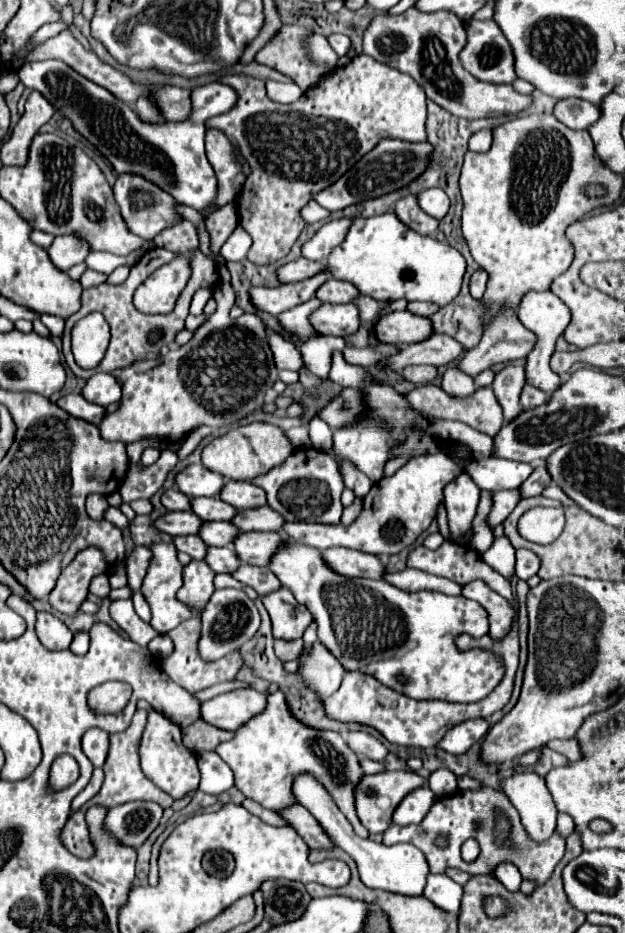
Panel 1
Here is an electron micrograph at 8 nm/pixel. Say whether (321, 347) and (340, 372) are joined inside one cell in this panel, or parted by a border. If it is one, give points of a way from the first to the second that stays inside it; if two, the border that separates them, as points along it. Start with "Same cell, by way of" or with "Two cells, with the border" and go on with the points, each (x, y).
Two cells, with the border (328, 379), (328, 374), (332, 363), (332, 352), (333, 350), (342, 351)

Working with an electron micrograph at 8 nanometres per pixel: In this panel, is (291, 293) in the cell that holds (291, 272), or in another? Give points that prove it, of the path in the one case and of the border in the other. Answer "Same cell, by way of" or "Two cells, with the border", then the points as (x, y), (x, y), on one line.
Two cells, with the border (280, 283), (287, 284), (307, 280), (308, 278), (312, 278), (312, 276), (316, 276), (316, 274), (320, 274), (320, 272), (325, 271), (326, 268)

